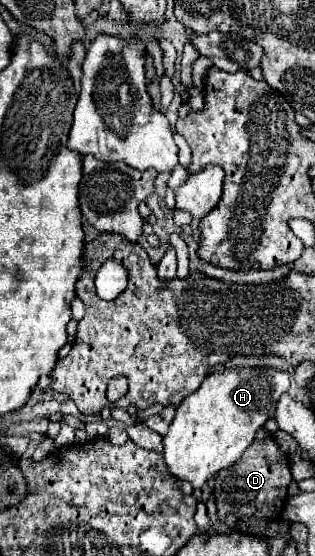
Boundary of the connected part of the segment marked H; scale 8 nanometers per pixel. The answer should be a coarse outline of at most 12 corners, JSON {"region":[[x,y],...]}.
{"region":[[276,369],[212,371],[162,439],[200,489],[236,463],[290,387]]}

